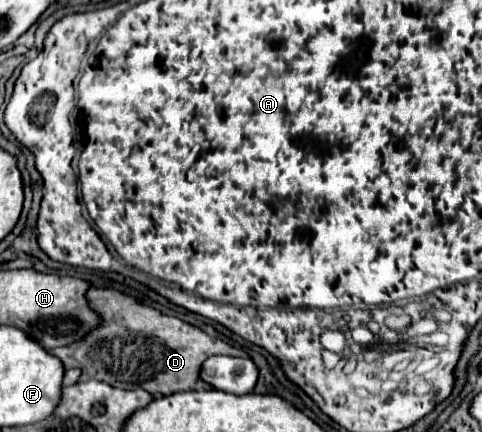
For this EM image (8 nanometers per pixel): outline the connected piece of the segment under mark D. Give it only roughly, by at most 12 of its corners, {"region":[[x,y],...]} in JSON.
{"region":[[104,287],[100,325],[48,351],[80,381],[154,397],[210,389],[244,351]]}

